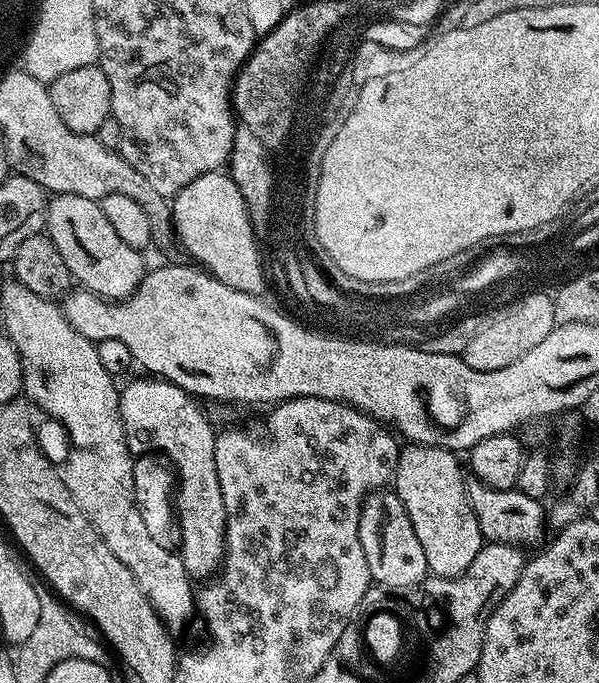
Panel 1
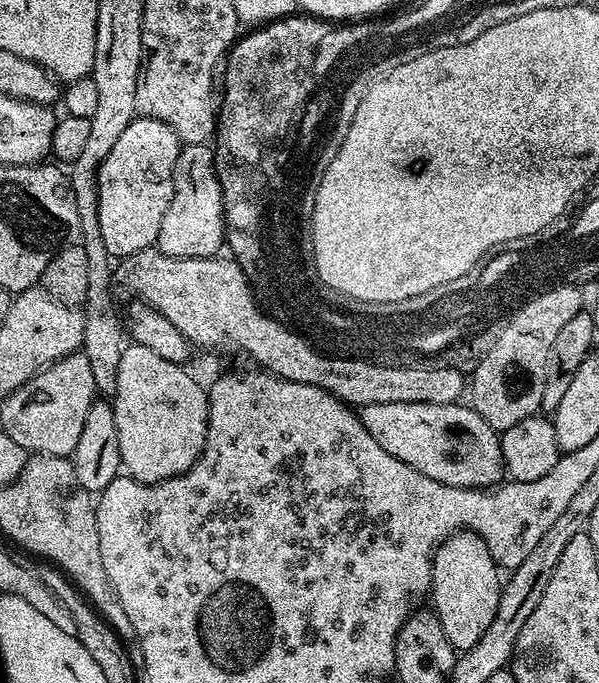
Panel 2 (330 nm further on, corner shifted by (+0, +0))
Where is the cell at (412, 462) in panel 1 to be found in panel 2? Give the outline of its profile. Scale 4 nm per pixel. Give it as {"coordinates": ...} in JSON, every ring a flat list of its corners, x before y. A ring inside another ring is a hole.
{"coordinates":[[455,532,436,545,436,553,432,556,431,607,442,622,442,630,446,630,446,638,450,638,457,650,474,647,482,638,482,634,486,634,486,626,494,622,494,610,498,610,498,598,502,587,502,576,499,574,501,575,498,565,494,562,486,542,482,542,482,538,474,532]]}

